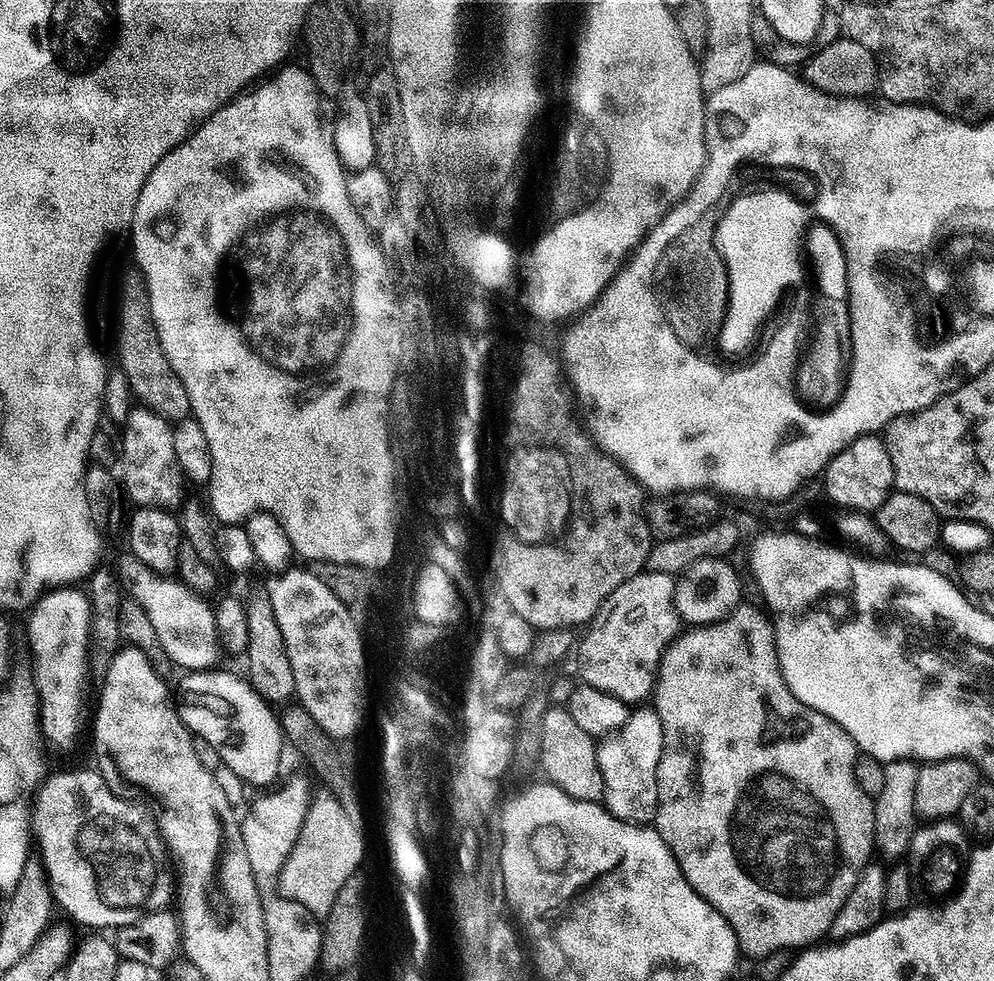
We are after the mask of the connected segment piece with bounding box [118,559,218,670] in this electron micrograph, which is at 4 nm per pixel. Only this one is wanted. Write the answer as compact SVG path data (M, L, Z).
M133 559L129 568L118 572L118 584L144 611L160 648L177 664L180 670L208 670L213 667L218 652L218 625L215 613L207 599L193 592L187 584L171 575L159 576L142 562Z

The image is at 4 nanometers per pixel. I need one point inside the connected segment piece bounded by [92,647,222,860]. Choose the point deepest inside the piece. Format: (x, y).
(137, 736)

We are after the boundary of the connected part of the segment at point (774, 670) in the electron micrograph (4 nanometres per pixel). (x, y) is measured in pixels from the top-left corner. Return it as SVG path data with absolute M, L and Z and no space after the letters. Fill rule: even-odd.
M741 602L723 620L681 631L661 658L654 689L654 711L670 729L671 735L672 732L676 735L676 752L665 751L664 757L660 759L660 807L654 817L654 824L675 853L682 874L693 890L728 919L741 949L747 955L749 952L752 956L772 956L787 948L803 950L823 941L823 936L832 932L832 923L838 910L842 910L846 898L850 898L850 890L854 890L860 875L873 859L876 831L873 797L867 796L862 786L858 786L858 778L854 778L858 749L850 734L846 734L838 722L826 718L821 712L800 710L796 724L787 724L790 693L776 657L776 630L769 613L763 607L760 608ZM768 700L776 701L768 708Z

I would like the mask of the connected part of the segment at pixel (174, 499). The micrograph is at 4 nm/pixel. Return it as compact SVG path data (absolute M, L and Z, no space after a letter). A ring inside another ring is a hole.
M143 406L135 407L129 412L127 419L124 421L122 428L122 444L118 446L118 461L116 464L118 480L127 496L134 502L133 505L144 508L162 508L165 510L175 509L182 498L181 477L175 468L173 458L173 434L169 421L164 420L156 412L152 412Z

